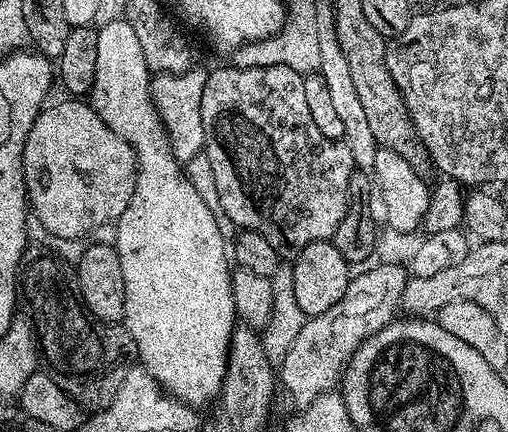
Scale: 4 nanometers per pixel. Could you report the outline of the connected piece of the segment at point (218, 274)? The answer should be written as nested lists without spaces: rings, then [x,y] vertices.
[[[110,21],[98,29],[96,79],[88,101],[99,119],[133,147],[136,162],[132,199],[128,207],[124,207],[124,215],[118,217],[112,242],[120,255],[120,271],[124,271],[124,328],[134,341],[141,368],[156,379],[159,387],[179,401],[203,407],[221,394],[230,340],[236,328],[232,265],[228,260],[228,241],[220,235],[216,217],[208,211],[208,203],[200,199],[183,166],[174,158],[165,125],[150,94],[151,78],[148,63],[144,63],[140,38],[132,31],[129,21]]]

